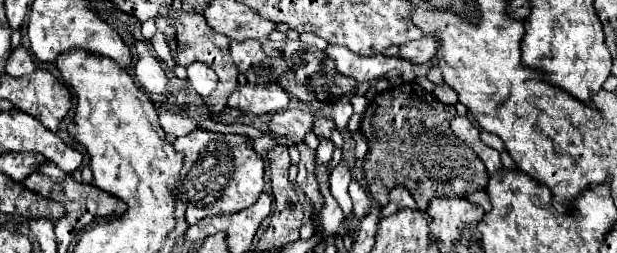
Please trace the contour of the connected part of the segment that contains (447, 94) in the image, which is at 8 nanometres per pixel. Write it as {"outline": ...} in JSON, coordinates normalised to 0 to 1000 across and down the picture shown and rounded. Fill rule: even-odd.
{"outline":[[[707,336],[703,360],[700,360],[700,375],[703,375],[710,399],[729,407],[729,415],[736,415],[736,407],[742,399],[742,375],[739,375],[739,360],[736,360],[733,344],[713,344],[713,336]]]}

